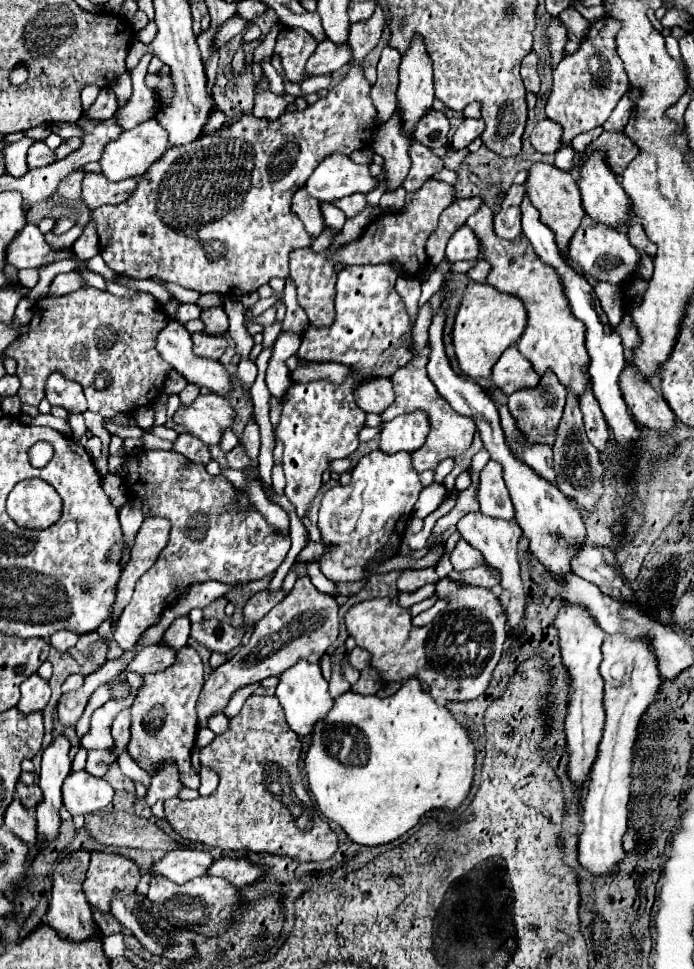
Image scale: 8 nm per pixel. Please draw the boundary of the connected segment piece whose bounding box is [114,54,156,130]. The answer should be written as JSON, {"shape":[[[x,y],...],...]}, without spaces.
{"shape":[[[145,54],[142,60],[138,62],[138,66],[132,70],[132,82],[134,82],[134,92],[130,96],[130,100],[120,106],[116,110],[116,124],[124,130],[138,126],[140,122],[154,118],[156,116],[156,98],[150,92],[150,88],[146,88],[144,84],[144,76],[146,76],[146,68],[148,62],[152,58],[152,54]]]}

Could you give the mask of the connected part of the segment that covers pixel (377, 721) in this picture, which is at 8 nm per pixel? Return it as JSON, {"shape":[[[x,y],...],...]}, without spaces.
{"shape":[[[408,678],[400,690],[388,698],[352,690],[340,694],[334,698],[326,718],[314,724],[310,740],[302,770],[306,772],[308,786],[320,812],[328,820],[340,824],[352,842],[364,846],[380,846],[400,838],[432,808],[458,808],[466,798],[474,776],[474,746],[468,732],[444,706],[438,706],[422,690],[416,678]]]}

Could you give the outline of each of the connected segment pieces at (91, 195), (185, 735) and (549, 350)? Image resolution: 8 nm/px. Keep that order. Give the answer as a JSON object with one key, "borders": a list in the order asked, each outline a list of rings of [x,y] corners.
{"borders":[[[[86,172],[82,180],[82,202],[90,208],[90,212],[98,210],[104,204],[120,204],[136,192],[138,182],[142,176],[132,176],[130,180],[120,180],[120,182],[110,182],[102,174]]],[[[184,646],[176,652],[176,662],[162,672],[142,674],[142,686],[136,692],[136,698],[130,706],[132,728],[128,752],[138,762],[140,768],[152,772],[166,760],[174,760],[182,772],[182,782],[188,788],[198,788],[200,778],[190,764],[192,746],[196,742],[196,700],[204,684],[204,668],[198,652],[190,646]]],[[[482,204],[480,210],[466,220],[466,226],[476,232],[476,238],[482,246],[482,258],[490,262],[490,274],[486,282],[500,292],[518,296],[526,306],[528,324],[518,340],[518,350],[532,362],[540,376],[546,368],[552,368],[558,380],[566,388],[572,388],[576,396],[580,396],[586,388],[584,366],[588,364],[588,352],[584,348],[584,324],[580,324],[580,320],[568,312],[568,300],[564,300],[564,292],[560,292],[560,278],[556,272],[538,260],[524,236],[518,236],[516,240],[498,238],[494,234],[492,216],[492,210]]]]}

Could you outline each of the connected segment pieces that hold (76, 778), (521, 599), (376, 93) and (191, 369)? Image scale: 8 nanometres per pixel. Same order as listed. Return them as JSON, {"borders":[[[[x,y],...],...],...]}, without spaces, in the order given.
{"borders":[[[[72,772],[62,788],[64,806],[70,810],[72,816],[76,814],[90,814],[96,810],[106,808],[112,802],[114,788],[104,780],[82,772]]],[[[468,512],[460,522],[458,522],[458,532],[462,538],[478,548],[482,556],[500,570],[502,576],[502,588],[510,592],[510,606],[508,606],[508,624],[518,626],[522,622],[522,612],[526,604],[526,592],[522,588],[520,580],[520,566],[518,566],[518,540],[522,536],[520,526],[514,520],[500,520],[500,518],[490,518],[484,516],[482,512]]],[[[386,44],[377,65],[376,84],[370,90],[370,98],[378,110],[380,124],[388,121],[388,116],[392,116],[392,112],[396,110],[399,65],[400,52],[396,52],[396,48],[390,48],[390,44]]],[[[178,322],[168,324],[156,336],[156,350],[160,356],[176,368],[188,382],[210,388],[214,394],[226,396],[230,390],[230,376],[218,360],[204,360],[192,352],[190,332]]]]}

